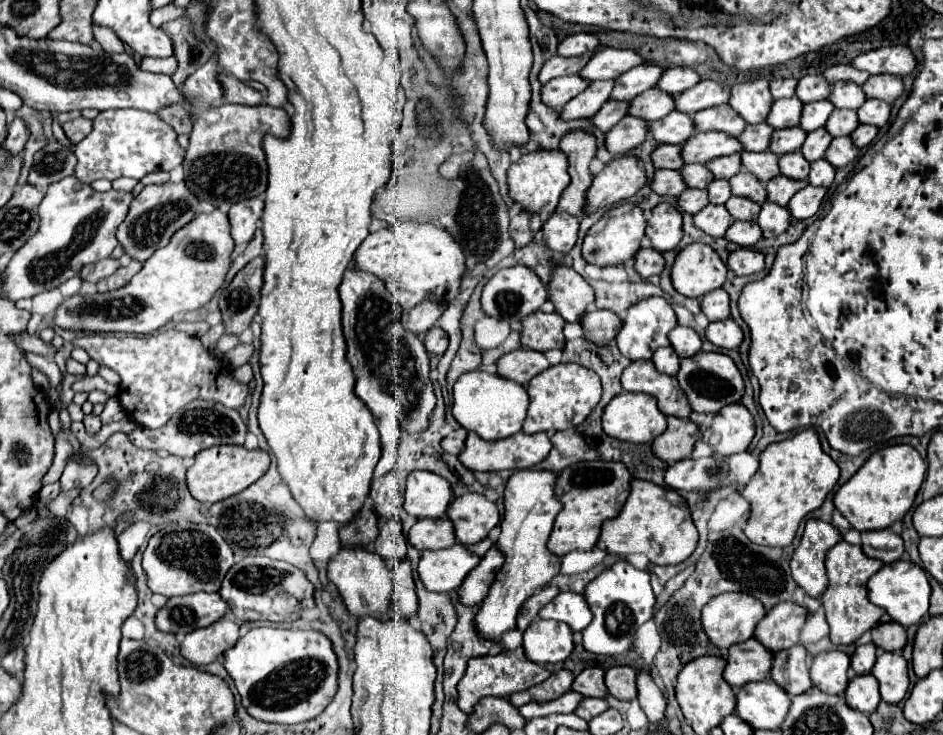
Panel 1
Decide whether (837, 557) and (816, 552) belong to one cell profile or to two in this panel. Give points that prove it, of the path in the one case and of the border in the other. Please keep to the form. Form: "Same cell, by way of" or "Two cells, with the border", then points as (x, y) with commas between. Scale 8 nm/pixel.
Two cells, with the border (819, 598), (822, 597), (829, 584), (825, 567), (828, 550), (838, 544), (839, 541), (843, 541)

